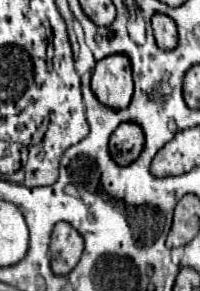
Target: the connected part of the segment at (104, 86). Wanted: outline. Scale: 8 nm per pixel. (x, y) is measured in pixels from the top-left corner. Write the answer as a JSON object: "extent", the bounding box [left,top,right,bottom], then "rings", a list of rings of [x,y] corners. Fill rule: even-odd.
{"extent":[91,54,133,110],"rings":[[[115,54],[99,60],[93,68],[91,90],[103,106],[109,106],[113,110],[127,108],[133,96],[129,58],[123,54]]]}

